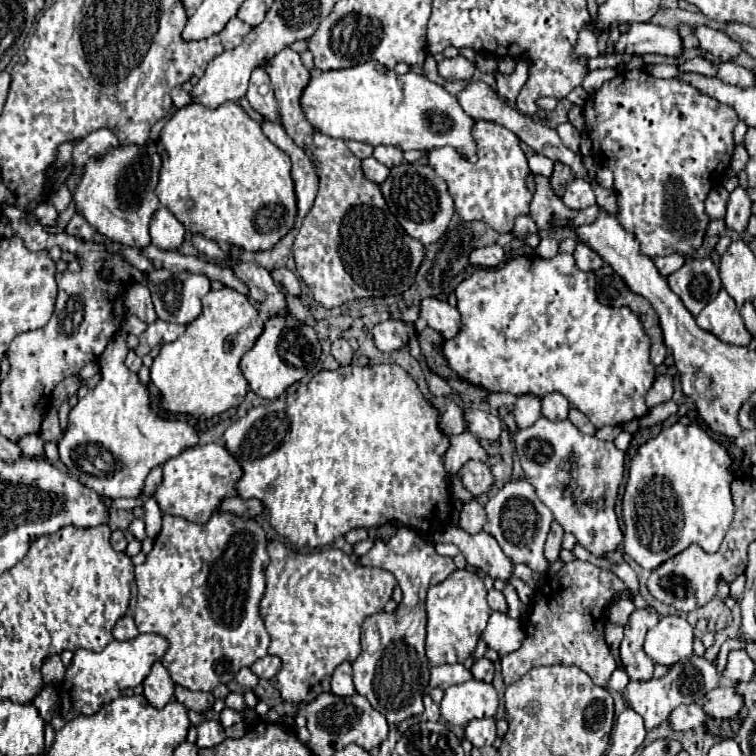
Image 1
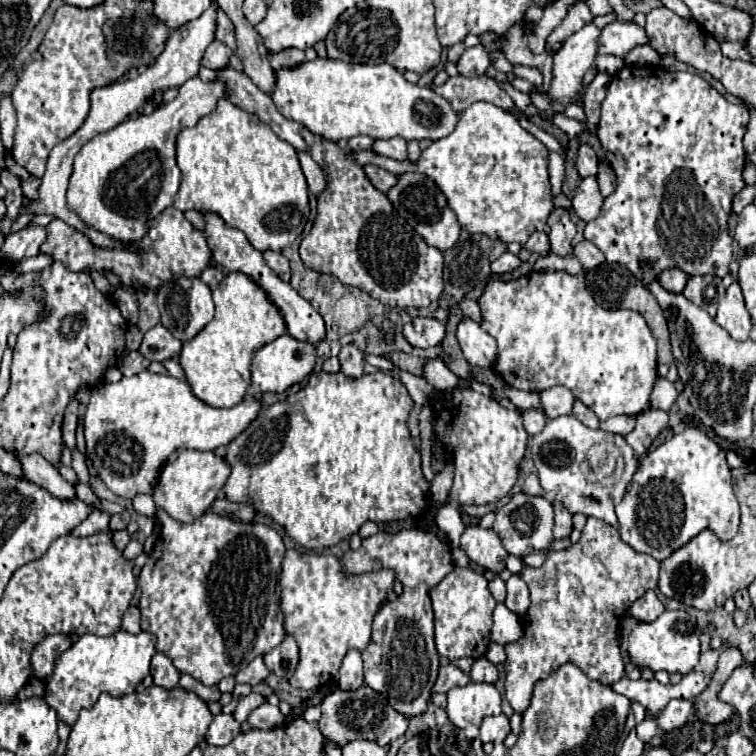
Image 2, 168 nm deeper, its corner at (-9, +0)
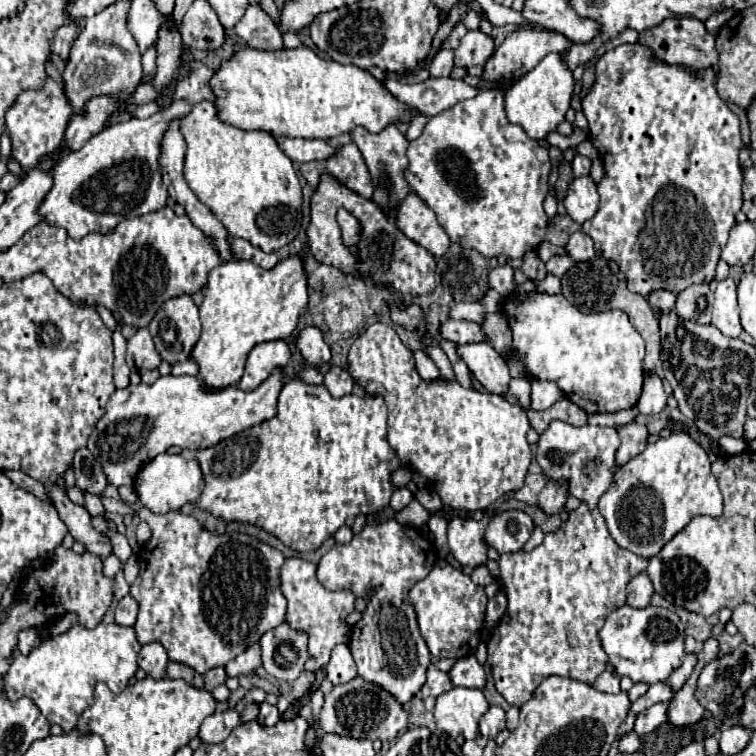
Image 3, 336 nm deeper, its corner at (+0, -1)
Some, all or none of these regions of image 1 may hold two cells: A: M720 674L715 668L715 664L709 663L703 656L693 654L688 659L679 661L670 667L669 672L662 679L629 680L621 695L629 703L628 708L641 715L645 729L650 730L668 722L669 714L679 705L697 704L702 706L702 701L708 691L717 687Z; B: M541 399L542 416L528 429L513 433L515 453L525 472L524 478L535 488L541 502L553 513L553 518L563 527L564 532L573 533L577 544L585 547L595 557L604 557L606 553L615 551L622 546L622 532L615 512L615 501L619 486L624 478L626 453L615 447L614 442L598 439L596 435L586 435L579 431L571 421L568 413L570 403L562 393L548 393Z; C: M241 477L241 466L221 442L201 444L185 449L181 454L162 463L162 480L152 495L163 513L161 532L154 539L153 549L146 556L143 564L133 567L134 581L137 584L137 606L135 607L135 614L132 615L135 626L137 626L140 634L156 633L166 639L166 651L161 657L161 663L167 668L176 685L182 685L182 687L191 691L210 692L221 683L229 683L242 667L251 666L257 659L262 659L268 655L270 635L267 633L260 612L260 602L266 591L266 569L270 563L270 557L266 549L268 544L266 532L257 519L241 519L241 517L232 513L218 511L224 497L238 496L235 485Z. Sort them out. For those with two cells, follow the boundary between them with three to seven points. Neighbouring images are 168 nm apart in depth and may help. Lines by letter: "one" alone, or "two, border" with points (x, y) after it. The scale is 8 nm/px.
A: one
B: two, border (541, 416), (551, 420), (568, 418)
C: two, border (217, 511), (201, 524), (190, 522), (181, 516), (163, 514)

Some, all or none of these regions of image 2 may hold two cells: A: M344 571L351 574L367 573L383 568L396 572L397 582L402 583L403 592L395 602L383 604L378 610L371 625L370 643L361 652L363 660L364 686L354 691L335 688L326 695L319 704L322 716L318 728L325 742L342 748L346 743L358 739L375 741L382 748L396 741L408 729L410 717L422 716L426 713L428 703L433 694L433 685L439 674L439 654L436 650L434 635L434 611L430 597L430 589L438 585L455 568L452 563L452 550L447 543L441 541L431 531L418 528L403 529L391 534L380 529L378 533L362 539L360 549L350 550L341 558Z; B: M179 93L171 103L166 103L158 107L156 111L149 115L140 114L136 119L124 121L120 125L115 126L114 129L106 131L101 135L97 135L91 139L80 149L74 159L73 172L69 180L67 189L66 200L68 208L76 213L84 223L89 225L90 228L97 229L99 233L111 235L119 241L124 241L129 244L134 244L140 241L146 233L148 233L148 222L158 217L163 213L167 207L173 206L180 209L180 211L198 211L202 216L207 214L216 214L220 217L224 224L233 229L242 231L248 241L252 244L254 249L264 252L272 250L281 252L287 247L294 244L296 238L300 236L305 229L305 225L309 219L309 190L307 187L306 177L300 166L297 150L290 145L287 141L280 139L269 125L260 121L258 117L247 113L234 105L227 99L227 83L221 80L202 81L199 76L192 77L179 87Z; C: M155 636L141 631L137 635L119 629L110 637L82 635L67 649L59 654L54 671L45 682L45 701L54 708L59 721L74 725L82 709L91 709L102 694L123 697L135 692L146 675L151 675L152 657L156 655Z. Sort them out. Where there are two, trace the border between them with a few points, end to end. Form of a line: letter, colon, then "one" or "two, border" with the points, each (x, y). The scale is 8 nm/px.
A: two, border (365, 684), (379, 692), (396, 710), (408, 718)
B: two, border (226, 98), (176, 135), (175, 161), (180, 179), (173, 205)
C: one

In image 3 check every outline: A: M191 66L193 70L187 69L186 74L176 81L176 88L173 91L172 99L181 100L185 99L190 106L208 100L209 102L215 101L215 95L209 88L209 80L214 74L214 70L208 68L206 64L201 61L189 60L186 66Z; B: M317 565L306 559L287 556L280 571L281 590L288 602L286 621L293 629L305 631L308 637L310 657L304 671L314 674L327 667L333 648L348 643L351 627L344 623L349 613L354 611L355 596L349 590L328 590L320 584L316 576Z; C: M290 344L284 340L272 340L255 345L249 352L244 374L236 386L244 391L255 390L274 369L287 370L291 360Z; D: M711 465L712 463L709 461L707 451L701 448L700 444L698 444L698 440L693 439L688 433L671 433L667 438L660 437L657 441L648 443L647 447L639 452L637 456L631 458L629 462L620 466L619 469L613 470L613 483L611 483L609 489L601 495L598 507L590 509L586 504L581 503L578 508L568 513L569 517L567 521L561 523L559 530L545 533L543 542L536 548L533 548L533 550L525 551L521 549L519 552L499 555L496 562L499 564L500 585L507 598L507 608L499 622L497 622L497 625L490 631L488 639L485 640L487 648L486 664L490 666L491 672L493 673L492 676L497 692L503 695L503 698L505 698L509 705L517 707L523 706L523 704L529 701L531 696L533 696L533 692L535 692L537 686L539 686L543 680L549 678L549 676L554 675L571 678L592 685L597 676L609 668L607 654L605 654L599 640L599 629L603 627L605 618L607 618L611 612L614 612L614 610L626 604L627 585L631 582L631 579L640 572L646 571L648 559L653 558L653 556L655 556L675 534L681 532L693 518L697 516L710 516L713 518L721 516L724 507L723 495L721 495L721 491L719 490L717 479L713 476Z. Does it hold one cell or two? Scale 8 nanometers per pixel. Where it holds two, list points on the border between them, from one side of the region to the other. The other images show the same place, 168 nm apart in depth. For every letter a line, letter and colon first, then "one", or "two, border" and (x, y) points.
A: one
B: one
C: one
D: two, border (598, 507), (610, 536), (622, 547), (647, 559)

